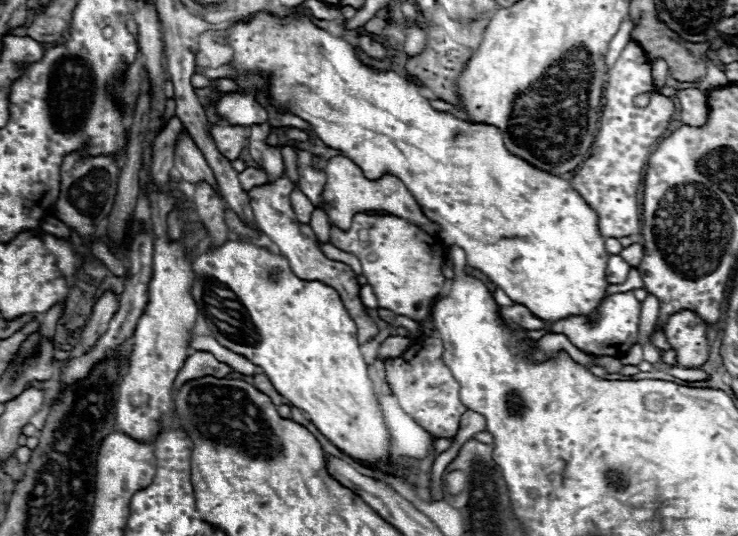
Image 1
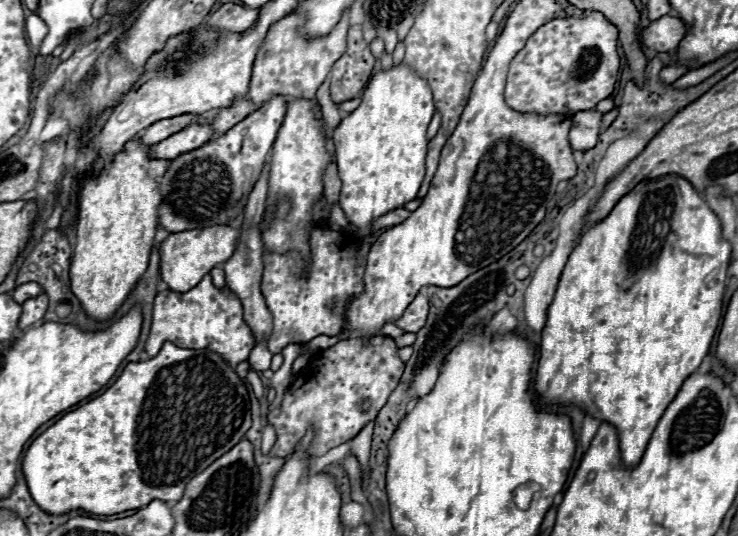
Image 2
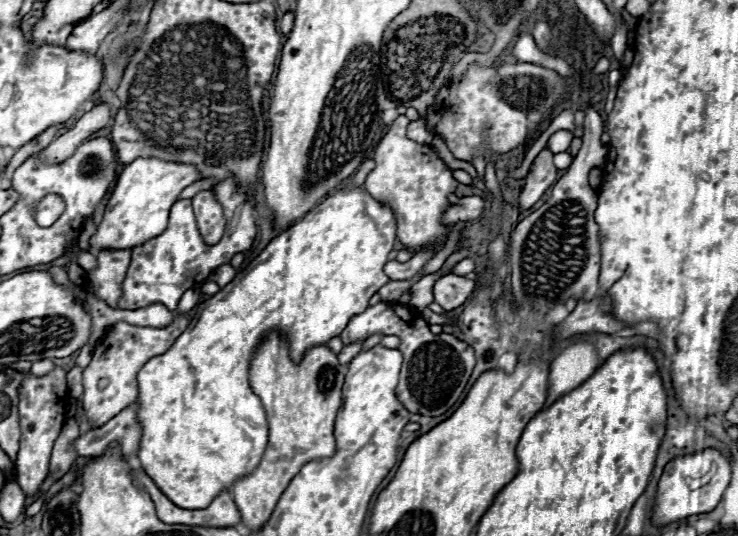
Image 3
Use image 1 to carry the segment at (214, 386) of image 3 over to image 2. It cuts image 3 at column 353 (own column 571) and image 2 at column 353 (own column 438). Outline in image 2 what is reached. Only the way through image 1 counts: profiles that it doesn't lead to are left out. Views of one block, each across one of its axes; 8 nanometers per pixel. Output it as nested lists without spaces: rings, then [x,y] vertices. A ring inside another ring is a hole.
[[[400,64],[390,70],[382,70],[374,74],[366,86],[362,104],[354,112],[350,112],[334,130],[332,140],[336,146],[336,164],[342,180],[340,208],[344,210],[348,222],[354,224],[356,228],[354,238],[366,240],[368,236],[374,234],[372,230],[374,220],[396,208],[402,208],[404,204],[416,198],[420,190],[420,182],[424,178],[424,160],[428,146],[426,130],[432,116],[434,116],[434,102],[426,80],[416,76],[408,66]]]

